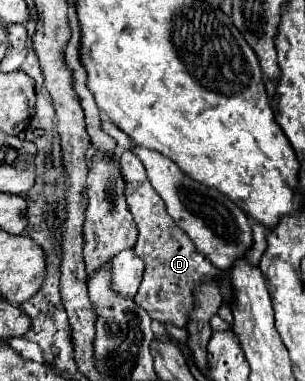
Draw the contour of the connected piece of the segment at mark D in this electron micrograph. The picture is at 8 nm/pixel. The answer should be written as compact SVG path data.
M125 150L125 162L121 160L121 174L125 180L125 200L139 228L139 238L133 250L145 262L135 304L141 306L153 320L163 324L171 322L179 328L185 328L195 304L191 288L195 288L201 280L221 278L221 270L217 270L207 256L195 248L191 238L179 226L175 226L171 216L165 212L163 200L151 188L147 174L143 172L143 164L139 164L139 158L135 158L135 154L129 150Z

